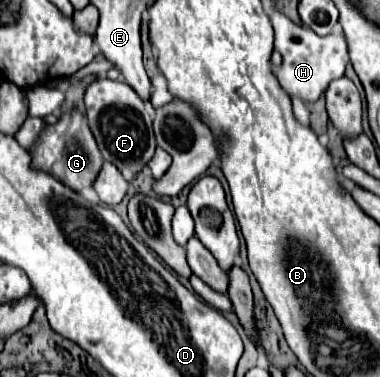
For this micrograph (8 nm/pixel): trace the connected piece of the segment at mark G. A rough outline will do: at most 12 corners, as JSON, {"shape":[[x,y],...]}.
{"shape":[[80,113],[30,149],[34,167],[82,191],[102,167]]}

